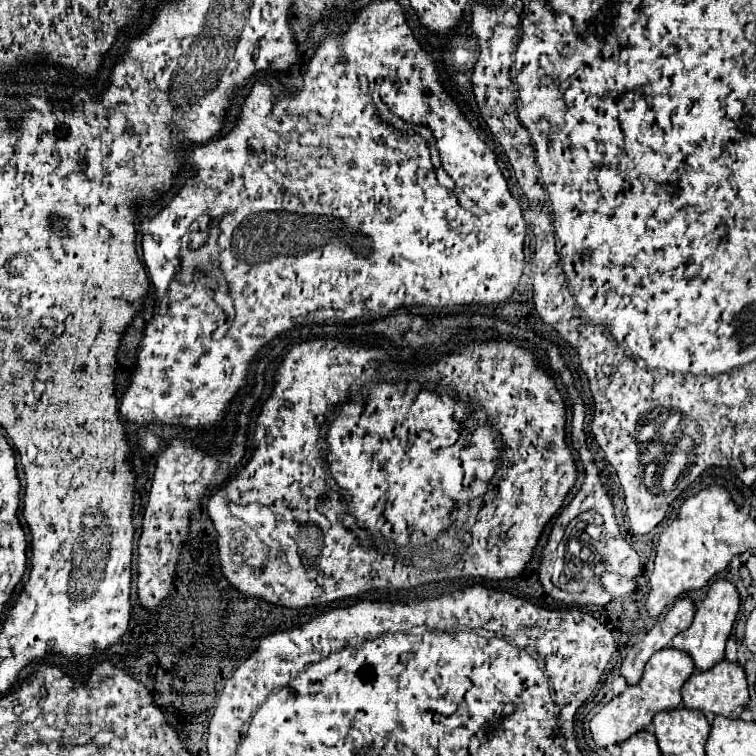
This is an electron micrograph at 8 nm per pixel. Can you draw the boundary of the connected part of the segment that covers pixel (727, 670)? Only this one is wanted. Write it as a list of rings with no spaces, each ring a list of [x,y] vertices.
[[[723,658],[713,668],[697,670],[695,674],[691,674],[689,680],[683,684],[681,696],[683,696],[685,708],[693,708],[693,710],[697,708],[697,710],[703,710],[705,714],[711,712],[711,714],[721,714],[727,718],[739,718],[739,714],[743,712],[743,708],[749,702],[749,688],[747,688],[745,670],[739,662],[729,662]]]

